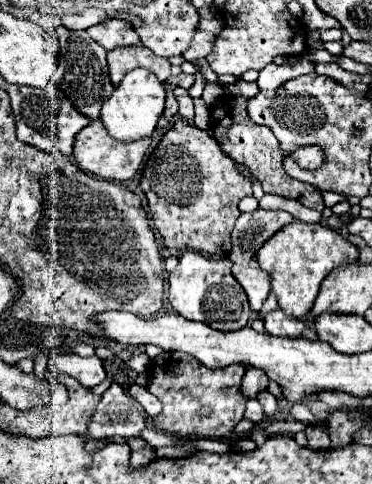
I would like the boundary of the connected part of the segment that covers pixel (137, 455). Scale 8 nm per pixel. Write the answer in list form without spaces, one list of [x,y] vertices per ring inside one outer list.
[[[145,448],[145,450],[133,452],[133,454],[131,454],[131,460],[129,460],[129,464],[131,464],[131,468],[141,468],[141,466],[149,464],[153,458],[155,458],[153,450],[151,450],[151,448]]]

